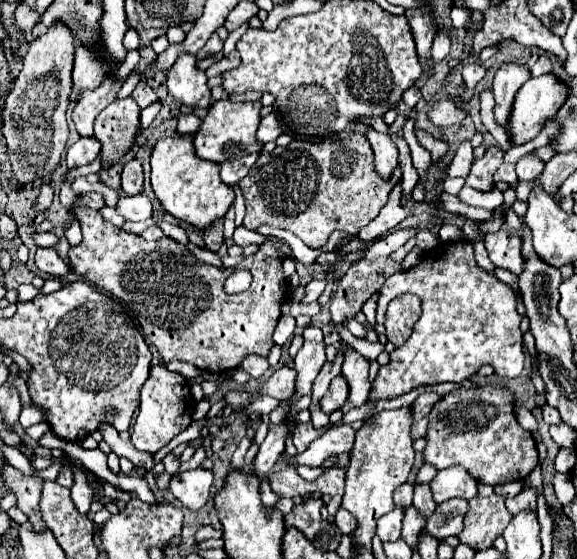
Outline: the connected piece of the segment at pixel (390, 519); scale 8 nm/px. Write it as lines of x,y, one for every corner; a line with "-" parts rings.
396,506
392,512
388,512
386,516
382,516
382,518
378,520
378,530
376,530
376,534
380,536
382,542
398,540
398,538
400,538
402,518
404,518
404,510

